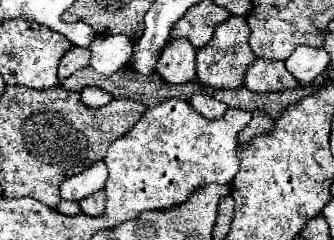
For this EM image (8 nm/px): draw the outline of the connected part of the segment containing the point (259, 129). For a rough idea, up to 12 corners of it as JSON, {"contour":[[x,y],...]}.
{"contour":[[252,111],[252,121],[238,137],[248,143],[274,125],[268,113]]}

